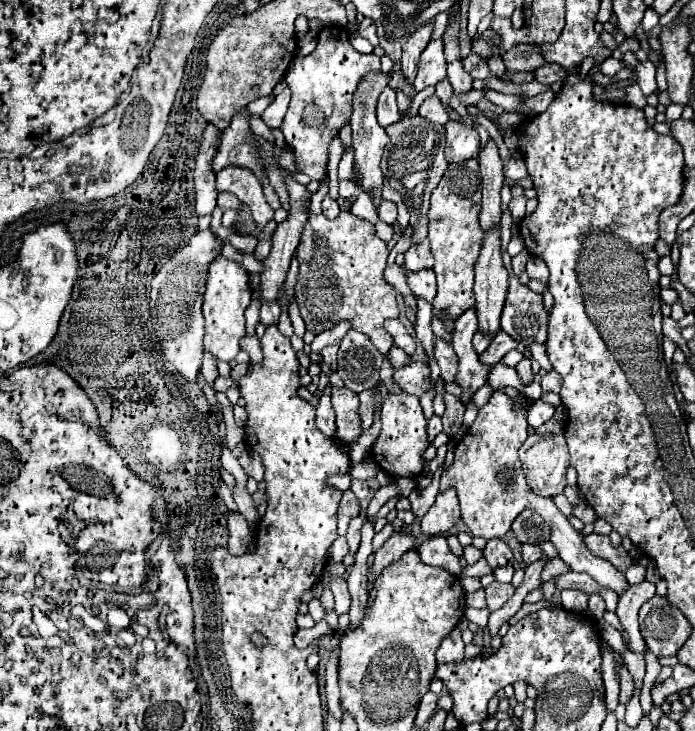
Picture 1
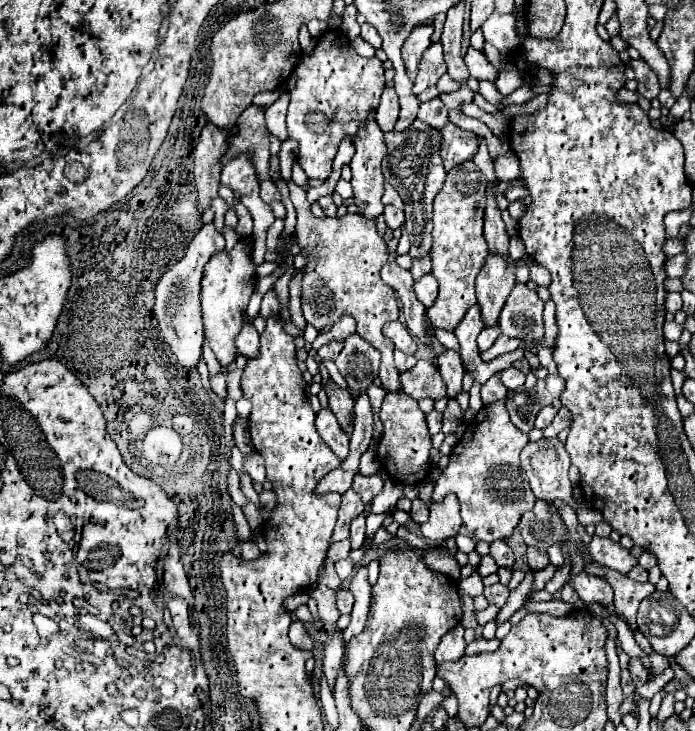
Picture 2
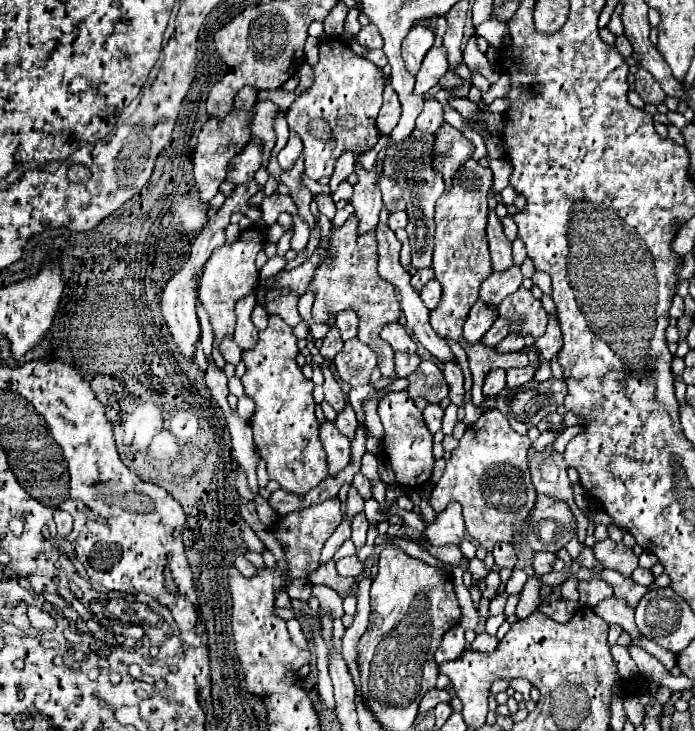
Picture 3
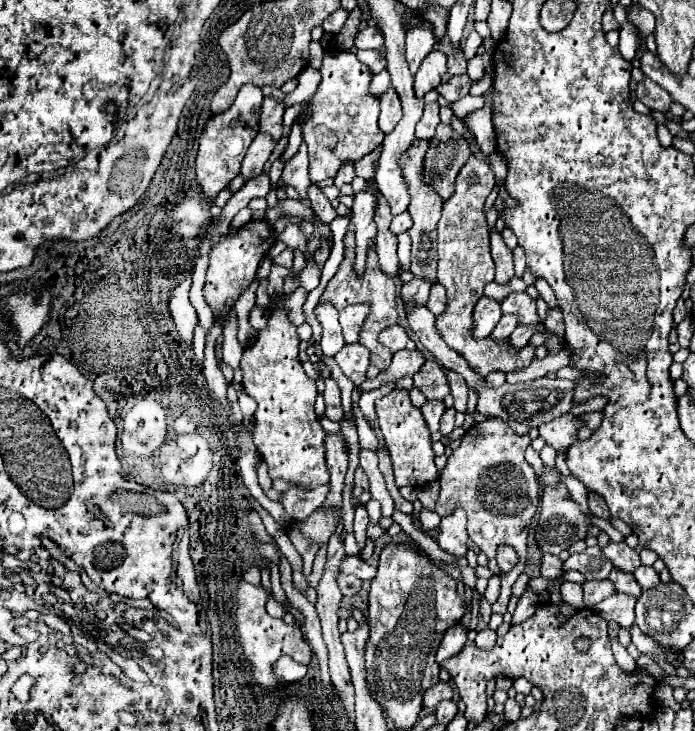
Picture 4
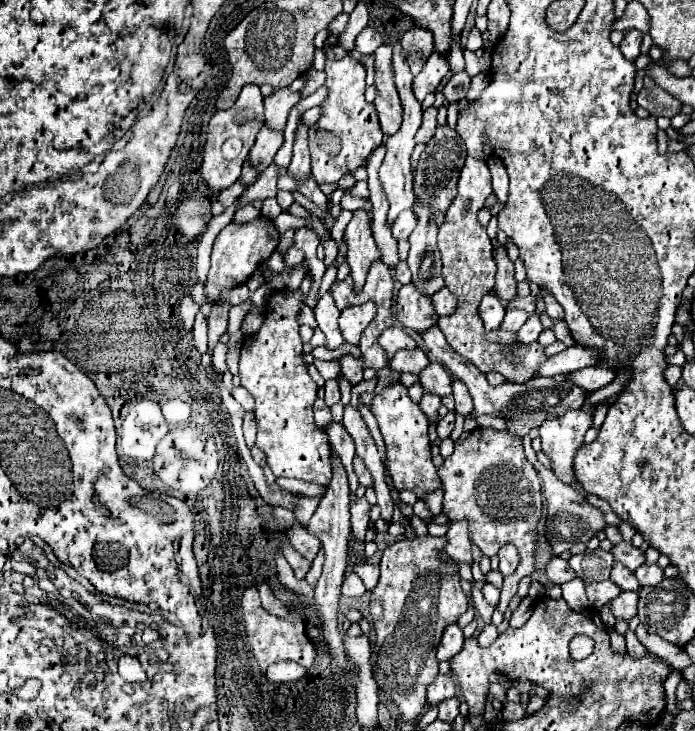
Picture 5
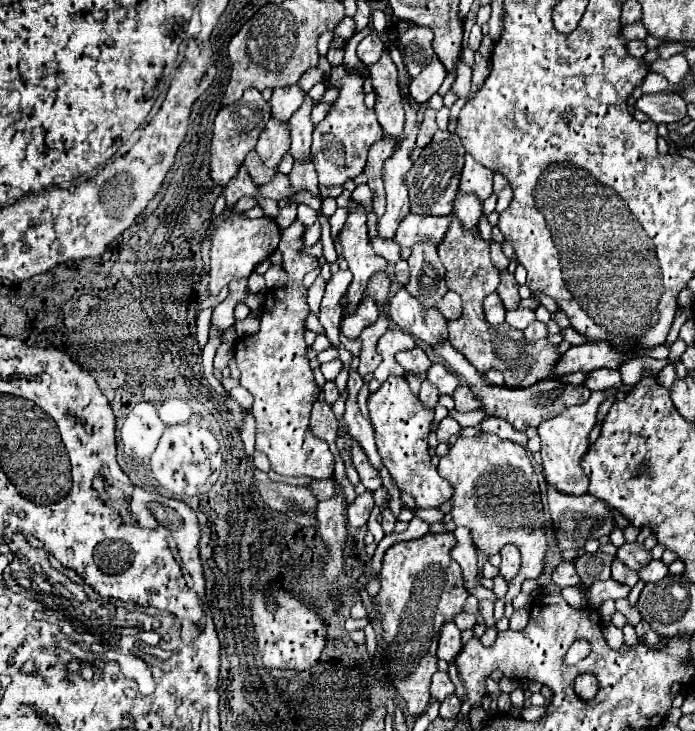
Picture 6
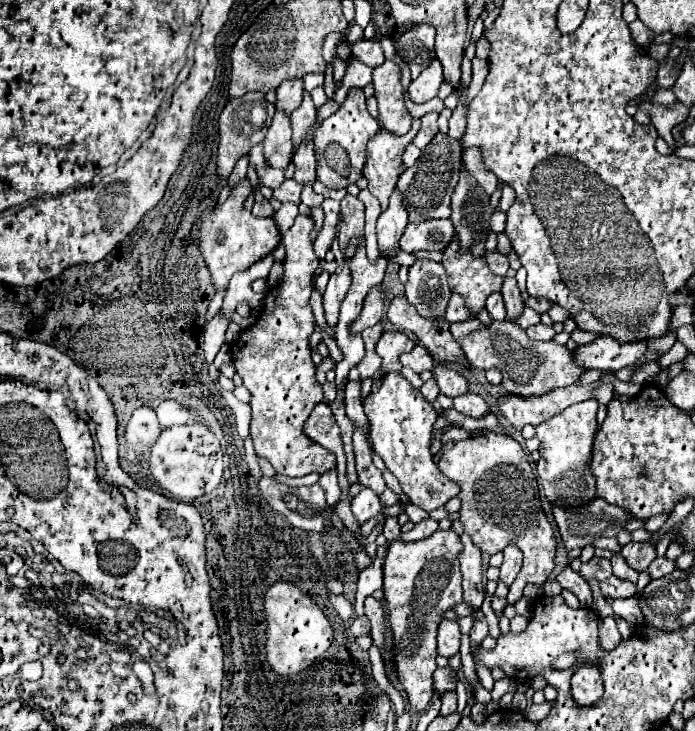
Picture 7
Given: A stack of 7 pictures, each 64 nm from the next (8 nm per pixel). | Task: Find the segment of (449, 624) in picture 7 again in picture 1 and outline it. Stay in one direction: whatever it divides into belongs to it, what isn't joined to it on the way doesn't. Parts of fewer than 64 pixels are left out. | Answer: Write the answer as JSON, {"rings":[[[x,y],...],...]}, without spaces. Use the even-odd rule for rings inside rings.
{"rings":[[[452,630],[448,638],[442,640],[438,652],[436,652],[438,664],[448,664],[448,662],[462,662],[464,660],[464,642],[460,636],[460,630]]]}

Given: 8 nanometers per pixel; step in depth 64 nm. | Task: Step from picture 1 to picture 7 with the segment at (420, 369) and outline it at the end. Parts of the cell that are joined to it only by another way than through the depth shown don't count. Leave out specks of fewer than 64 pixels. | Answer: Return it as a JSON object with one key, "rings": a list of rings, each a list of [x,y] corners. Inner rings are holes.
{"rings":[[[442,364],[434,366],[432,376],[436,378],[440,392],[446,394],[448,398],[456,398],[456,396],[460,396],[460,394],[464,394],[468,390],[466,378],[460,372],[456,372],[456,370],[448,368],[448,366],[442,366]]]}

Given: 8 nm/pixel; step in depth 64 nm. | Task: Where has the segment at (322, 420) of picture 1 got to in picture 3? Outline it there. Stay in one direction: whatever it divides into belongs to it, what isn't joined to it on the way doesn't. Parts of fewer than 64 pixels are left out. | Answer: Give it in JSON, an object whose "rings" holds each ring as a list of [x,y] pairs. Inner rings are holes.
{"rings":[[[324,420],[320,424],[320,440],[322,440],[324,450],[328,454],[330,474],[336,474],[350,460],[350,440],[330,420]]]}

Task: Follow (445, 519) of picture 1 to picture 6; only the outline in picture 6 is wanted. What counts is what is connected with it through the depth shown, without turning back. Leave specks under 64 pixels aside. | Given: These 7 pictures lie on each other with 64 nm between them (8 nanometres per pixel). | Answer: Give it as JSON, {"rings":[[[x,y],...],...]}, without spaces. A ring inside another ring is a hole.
{"rings":[[[458,526],[454,532],[456,544],[452,546],[450,556],[462,566],[462,574],[464,574],[464,584],[468,588],[468,592],[477,598],[477,600],[489,599],[496,602],[497,597],[493,590],[489,590],[476,582],[476,574],[478,574],[478,566],[476,566],[476,548],[470,536],[470,530],[464,526]]]}

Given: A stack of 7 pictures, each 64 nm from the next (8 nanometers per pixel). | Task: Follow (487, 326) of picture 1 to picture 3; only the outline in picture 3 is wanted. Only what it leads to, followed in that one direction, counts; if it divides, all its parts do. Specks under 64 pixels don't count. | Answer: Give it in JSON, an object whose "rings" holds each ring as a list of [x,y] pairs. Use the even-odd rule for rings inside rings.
{"rings":[[[512,266],[504,272],[492,272],[492,276],[486,276],[484,282],[480,284],[480,300],[484,300],[484,304],[488,304],[490,308],[498,310],[498,306],[502,304],[502,300],[516,292],[518,286],[522,284],[522,274],[520,274],[520,266]]]}

